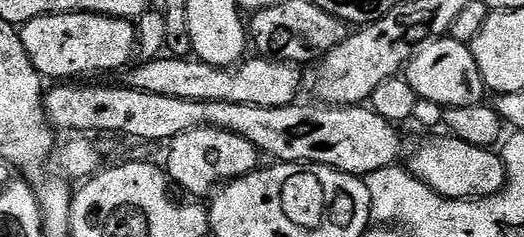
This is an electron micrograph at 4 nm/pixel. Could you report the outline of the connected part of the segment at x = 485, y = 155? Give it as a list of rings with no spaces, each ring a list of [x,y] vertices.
[[[450,136],[442,137],[431,138],[412,152],[405,166],[413,177],[421,180],[442,198],[488,198],[503,189],[507,183],[507,170],[503,166],[502,157],[494,149],[465,144]]]

